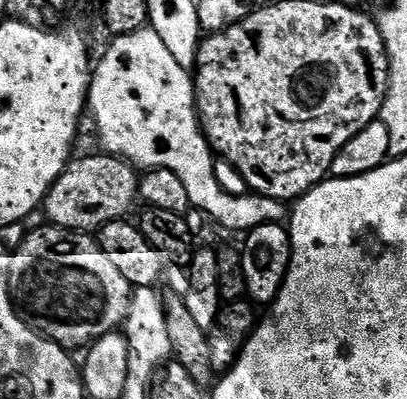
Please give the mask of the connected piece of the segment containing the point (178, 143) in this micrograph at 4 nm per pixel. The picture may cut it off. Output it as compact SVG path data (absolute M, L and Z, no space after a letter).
M148 26L111 42L100 64L98 60L95 65L87 103L104 143L103 151L144 170L174 170L186 185L192 208L201 208L210 219L232 232L247 234L263 224L283 221L286 208L281 201L259 194L235 196L222 190L216 177L214 149L200 127L193 73L178 66L170 50L166 50L166 42Z

